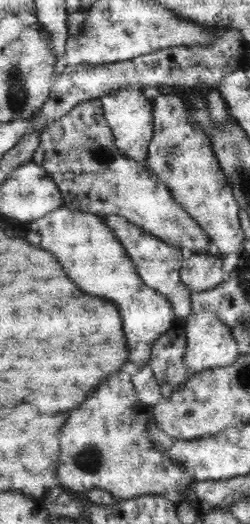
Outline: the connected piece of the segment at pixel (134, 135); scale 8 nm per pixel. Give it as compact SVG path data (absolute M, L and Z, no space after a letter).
M134 87L110 91L99 99L102 101L105 119L112 129L117 148L128 158L140 163L146 163L154 130L152 120L153 99L147 98L142 93L142 88L137 89Z

